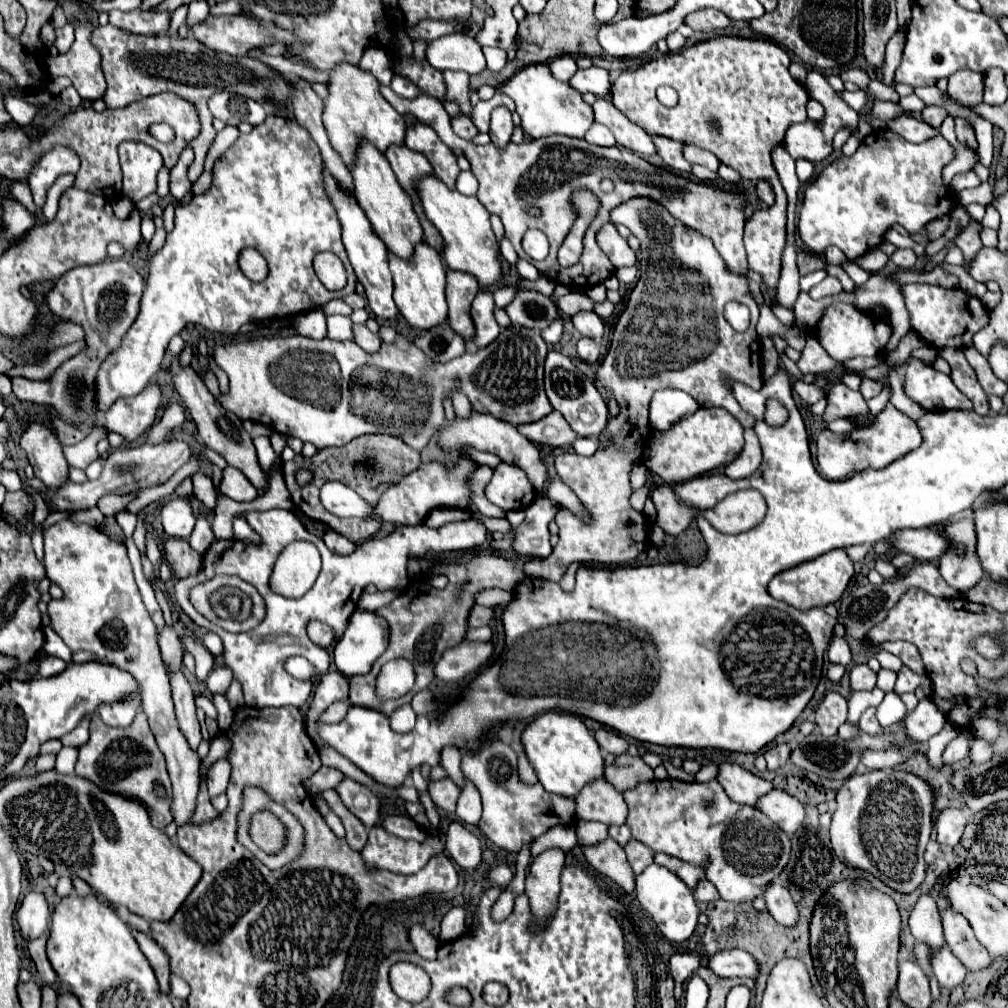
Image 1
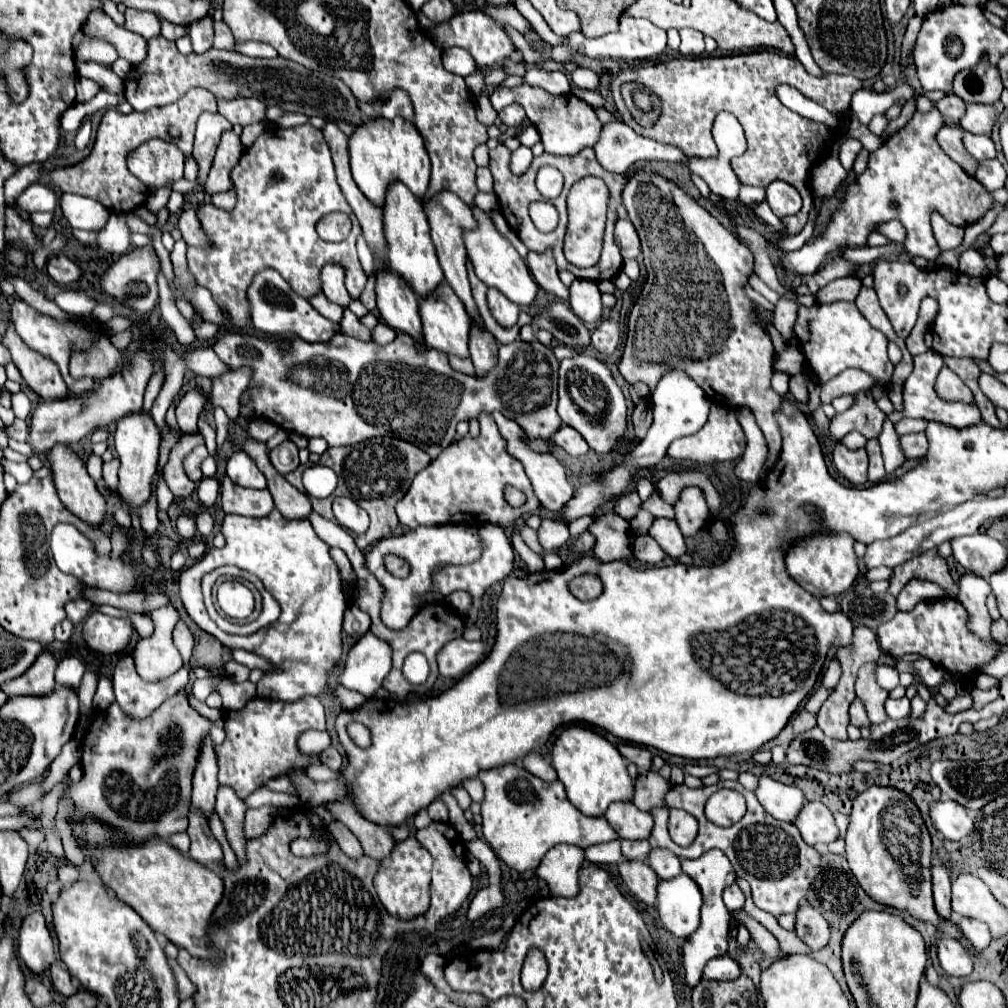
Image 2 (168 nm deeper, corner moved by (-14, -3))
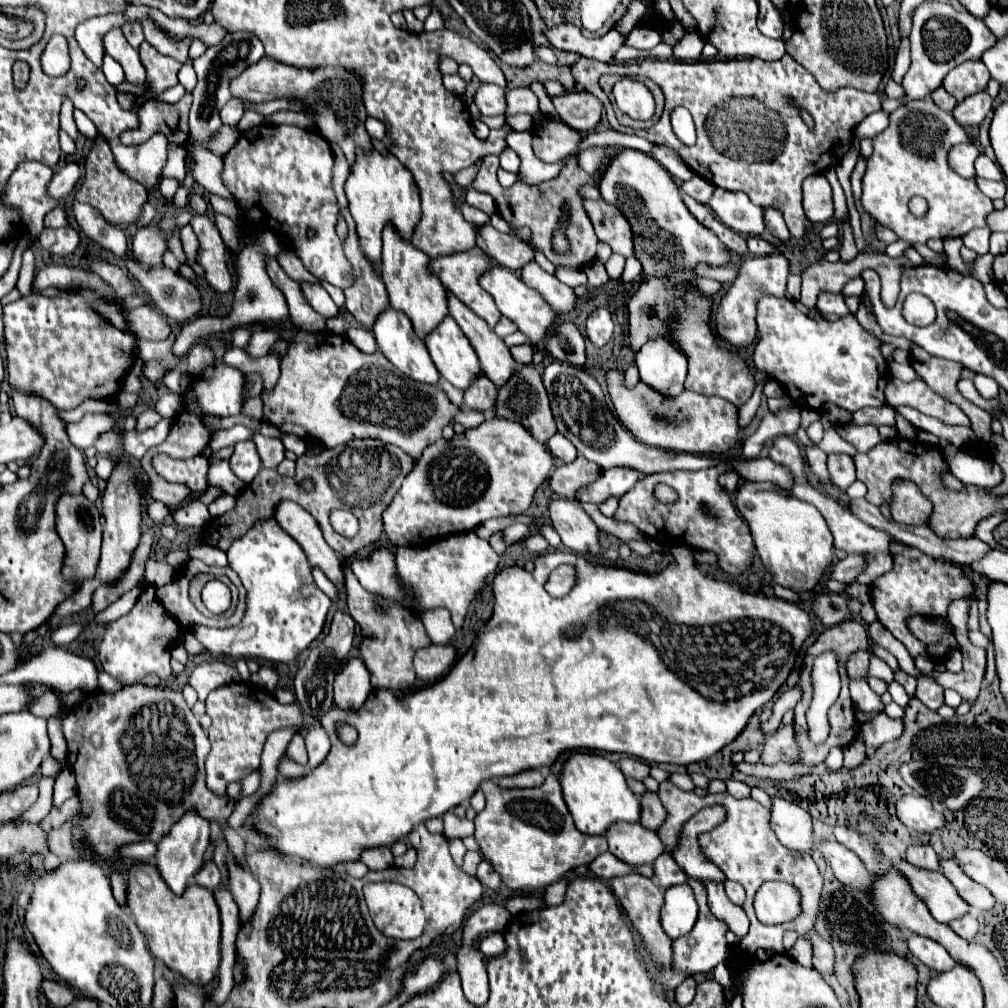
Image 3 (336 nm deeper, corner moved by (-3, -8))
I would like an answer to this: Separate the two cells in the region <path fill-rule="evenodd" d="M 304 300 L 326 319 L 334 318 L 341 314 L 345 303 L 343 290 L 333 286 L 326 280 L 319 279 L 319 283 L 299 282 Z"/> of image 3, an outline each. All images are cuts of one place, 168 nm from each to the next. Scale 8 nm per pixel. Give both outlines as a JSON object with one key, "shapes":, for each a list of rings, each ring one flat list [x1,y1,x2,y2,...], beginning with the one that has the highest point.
{"shapes":[[[319,279,319,283,322,288,328,292,330,298,332,298,333,302,339,306,340,309,343,308,343,304,345,303,345,297,343,294,343,290,340,288,333,286,330,282,326,282,326,280]],[[299,282,304,300,326,319,334,318,341,314,341,309,333,302,328,292,322,288,320,283,313,284,312,282]]]}

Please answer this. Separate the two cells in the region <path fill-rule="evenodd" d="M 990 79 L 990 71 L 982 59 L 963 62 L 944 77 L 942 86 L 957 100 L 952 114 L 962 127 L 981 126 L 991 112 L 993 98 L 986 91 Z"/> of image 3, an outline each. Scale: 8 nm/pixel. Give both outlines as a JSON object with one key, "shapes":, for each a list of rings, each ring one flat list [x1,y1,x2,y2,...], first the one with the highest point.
{"shapes":[[[982,59,970,60,949,70,944,77,942,86,956,98,957,103,960,103,968,96,986,89,990,79,990,71]],[[984,89,957,103,952,114,962,127,979,127,988,113,991,112,991,107,993,106,993,98]]]}

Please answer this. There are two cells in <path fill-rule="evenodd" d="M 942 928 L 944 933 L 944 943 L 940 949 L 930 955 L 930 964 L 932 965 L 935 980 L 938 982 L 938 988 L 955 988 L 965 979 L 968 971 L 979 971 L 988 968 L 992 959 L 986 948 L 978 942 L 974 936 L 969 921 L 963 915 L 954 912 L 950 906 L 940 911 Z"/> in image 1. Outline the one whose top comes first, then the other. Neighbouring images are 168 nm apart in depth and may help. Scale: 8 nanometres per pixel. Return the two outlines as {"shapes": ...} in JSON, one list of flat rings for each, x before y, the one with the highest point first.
{"shapes":[[[950,906,940,911,944,943,951,949,967,971,979,971,988,968,992,959,986,948,974,936,969,921,963,915,954,912]],[[943,943,935,953,931,953,930,964,935,980,938,982,938,988,955,988,968,974,967,967,957,959,946,943]]]}

